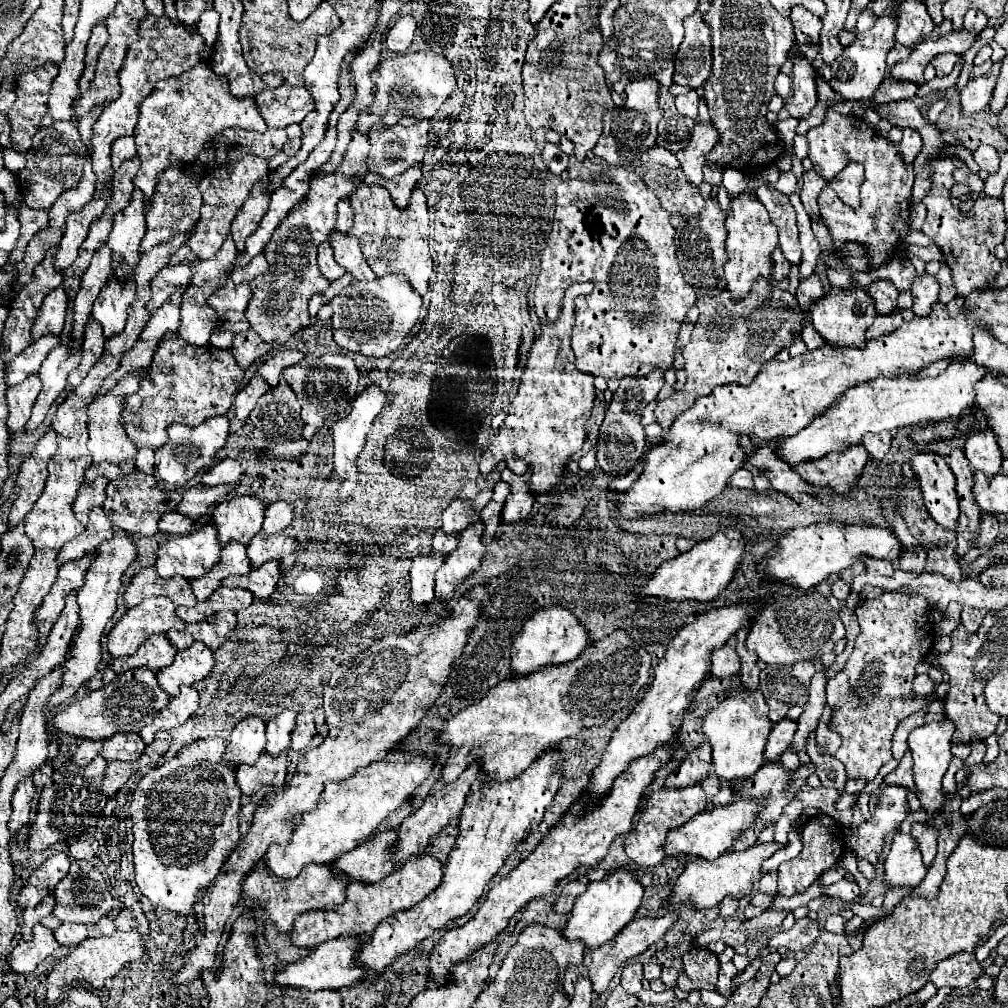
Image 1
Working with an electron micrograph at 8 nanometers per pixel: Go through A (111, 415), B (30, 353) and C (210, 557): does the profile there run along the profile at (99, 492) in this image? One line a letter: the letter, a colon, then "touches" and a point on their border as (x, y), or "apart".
A: touches (96, 478)
B: apart
C: apart

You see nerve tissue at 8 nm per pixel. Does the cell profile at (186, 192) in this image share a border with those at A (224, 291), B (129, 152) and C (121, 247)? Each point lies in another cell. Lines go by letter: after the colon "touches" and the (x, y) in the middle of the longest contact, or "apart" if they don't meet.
A: apart
B: apart
C: touches (145, 228)

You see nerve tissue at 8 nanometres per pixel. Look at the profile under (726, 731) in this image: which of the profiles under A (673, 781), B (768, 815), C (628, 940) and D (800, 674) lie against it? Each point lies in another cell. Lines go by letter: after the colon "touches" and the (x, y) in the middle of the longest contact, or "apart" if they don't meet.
A: touches (711, 757)
B: touches (751, 776)
C: apart
D: touches (768, 708)

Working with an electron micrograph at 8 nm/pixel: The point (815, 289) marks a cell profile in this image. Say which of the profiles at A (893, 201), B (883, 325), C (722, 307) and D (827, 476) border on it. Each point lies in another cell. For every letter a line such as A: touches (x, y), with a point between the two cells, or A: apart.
A: apart
B: apart
C: touches (799, 304)
D: apart

